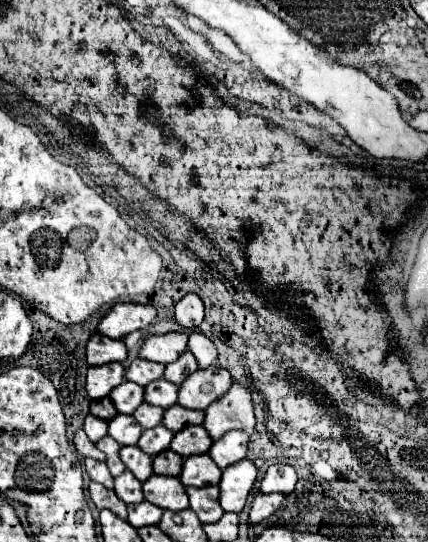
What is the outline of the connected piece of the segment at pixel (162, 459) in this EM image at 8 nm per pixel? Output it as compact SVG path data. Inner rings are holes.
M166 449L154 457L154 473L156 475L176 475L182 471L182 457L172 449Z

